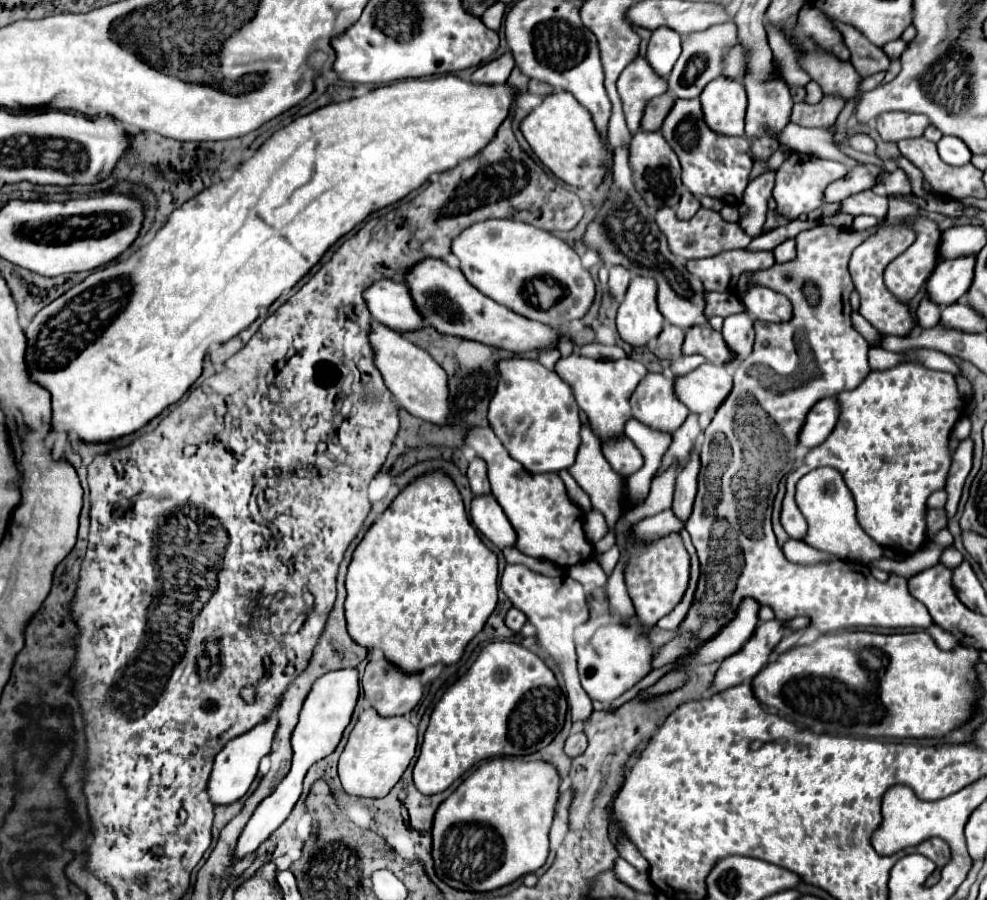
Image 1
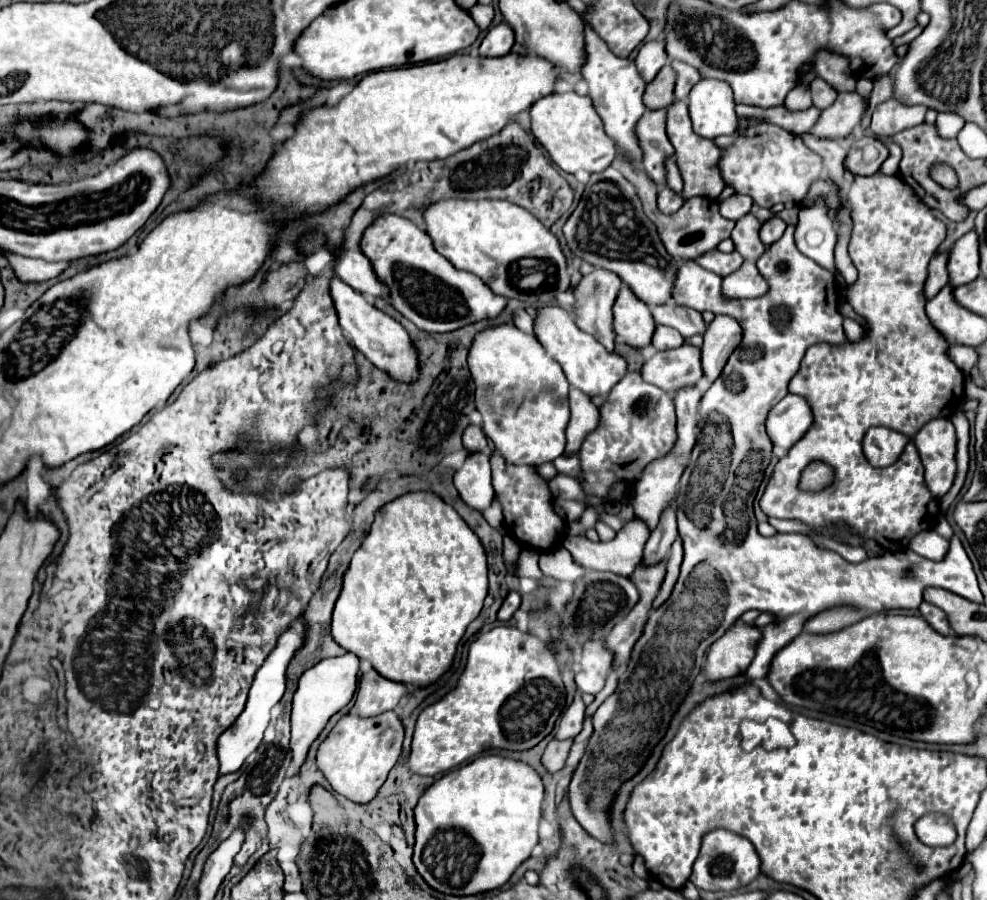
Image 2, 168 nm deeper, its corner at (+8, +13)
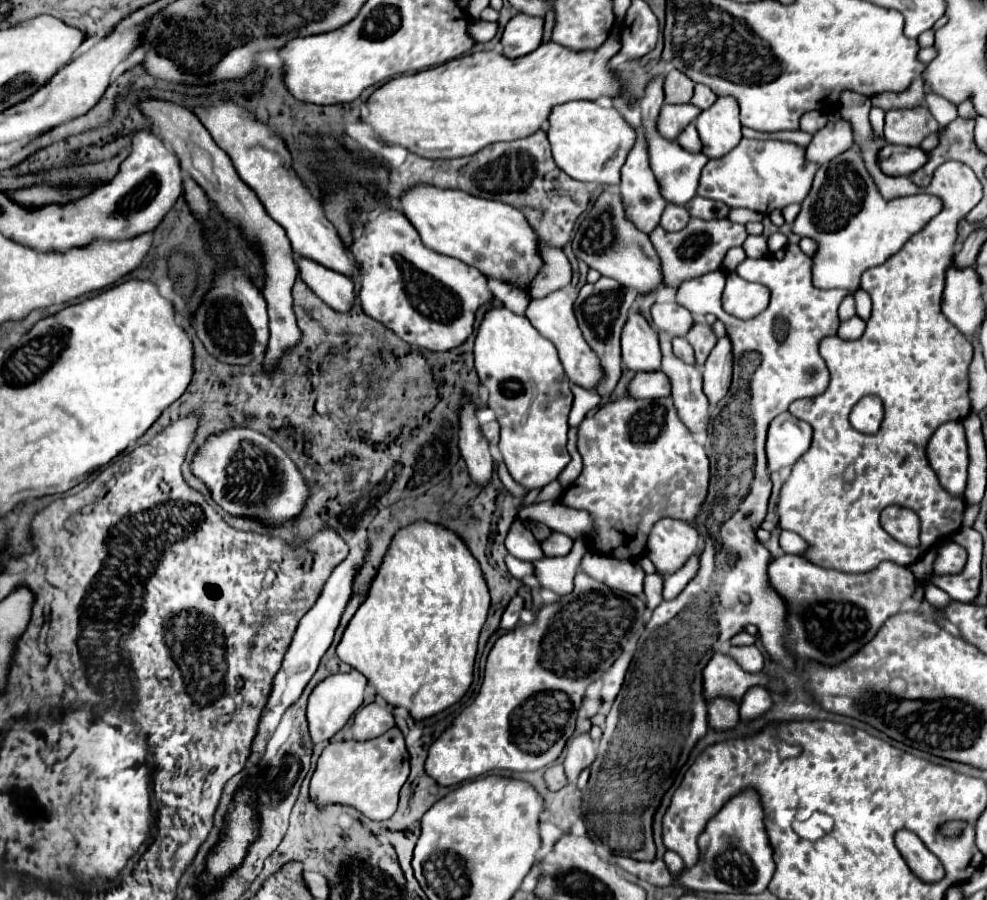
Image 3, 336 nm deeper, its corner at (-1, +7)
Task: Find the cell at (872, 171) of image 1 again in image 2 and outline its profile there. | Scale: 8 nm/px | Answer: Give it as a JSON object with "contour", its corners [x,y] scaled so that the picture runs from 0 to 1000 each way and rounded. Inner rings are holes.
{"contour":[[[875,151],[867,156],[857,173],[855,184],[863,193],[883,196],[892,189],[894,180],[900,176],[900,164],[886,151]]]}

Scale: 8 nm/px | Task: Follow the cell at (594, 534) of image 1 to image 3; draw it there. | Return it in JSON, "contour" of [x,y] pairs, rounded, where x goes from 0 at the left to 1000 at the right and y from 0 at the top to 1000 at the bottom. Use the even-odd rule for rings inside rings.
{"contour":[[[595,613],[589,622],[589,633],[623,656],[647,662],[651,660],[653,636],[645,622],[635,622],[635,620],[627,622],[619,618],[609,618],[605,613]]]}

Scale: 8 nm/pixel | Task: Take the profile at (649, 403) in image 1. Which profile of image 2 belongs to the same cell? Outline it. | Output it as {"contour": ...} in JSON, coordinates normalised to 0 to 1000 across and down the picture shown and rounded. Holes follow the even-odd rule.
{"contour":[[[636,413],[614,440],[614,447],[608,451],[610,453],[610,476],[602,480],[602,484],[594,484],[594,489],[588,496],[588,540],[594,547],[594,551],[604,551],[604,553],[616,553],[618,544],[624,536],[646,536],[652,520],[675,507],[683,493],[685,493],[685,460],[683,460],[683,449],[681,440],[671,436],[671,431],[655,427],[648,418],[648,413]]]}

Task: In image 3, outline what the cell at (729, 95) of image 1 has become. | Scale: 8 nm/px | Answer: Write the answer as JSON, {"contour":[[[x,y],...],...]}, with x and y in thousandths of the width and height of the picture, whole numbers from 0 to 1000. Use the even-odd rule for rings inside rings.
{"contour":[[[728,107],[720,120],[706,129],[704,140],[712,158],[712,171],[718,176],[730,176],[751,156],[747,111],[743,107]]]}

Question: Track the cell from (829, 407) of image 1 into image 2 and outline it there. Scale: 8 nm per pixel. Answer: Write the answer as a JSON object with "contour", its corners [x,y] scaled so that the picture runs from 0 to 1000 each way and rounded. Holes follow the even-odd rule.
{"contour":[[[798,438],[776,462],[776,482],[784,496],[800,498],[823,473],[823,456],[813,440]]]}

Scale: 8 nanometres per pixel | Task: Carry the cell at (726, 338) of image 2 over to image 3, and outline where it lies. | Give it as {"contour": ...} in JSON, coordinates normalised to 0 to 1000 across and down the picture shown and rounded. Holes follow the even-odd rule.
{"contour":[[[739,373],[726,378],[712,407],[712,433],[720,449],[726,449],[739,433],[743,411],[743,387]]]}

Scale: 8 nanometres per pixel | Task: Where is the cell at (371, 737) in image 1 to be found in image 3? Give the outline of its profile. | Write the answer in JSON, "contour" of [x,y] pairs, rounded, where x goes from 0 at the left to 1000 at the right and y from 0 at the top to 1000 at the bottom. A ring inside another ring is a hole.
{"contour":[[[398,807],[390,816],[376,822],[343,822],[333,824],[321,844],[315,864],[315,887],[323,896],[343,891],[362,898],[376,911],[392,911],[398,907],[404,889],[404,878],[414,862],[412,831],[408,813]]]}

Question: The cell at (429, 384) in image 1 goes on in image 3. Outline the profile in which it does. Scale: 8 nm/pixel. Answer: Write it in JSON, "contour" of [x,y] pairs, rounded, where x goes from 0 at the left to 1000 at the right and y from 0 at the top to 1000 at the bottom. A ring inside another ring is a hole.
{"contour":[[[311,287],[303,289],[303,300],[309,316],[337,344],[354,347],[360,340],[362,327],[360,327],[358,313],[352,307],[339,304],[337,300],[321,296],[321,291],[315,291]]]}

